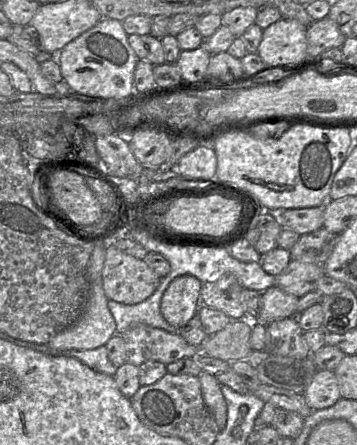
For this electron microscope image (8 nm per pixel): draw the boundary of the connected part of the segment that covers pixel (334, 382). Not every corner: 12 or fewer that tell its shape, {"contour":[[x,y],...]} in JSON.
{"contour":[[318,370],[303,395],[312,411],[341,399],[335,373]]}

